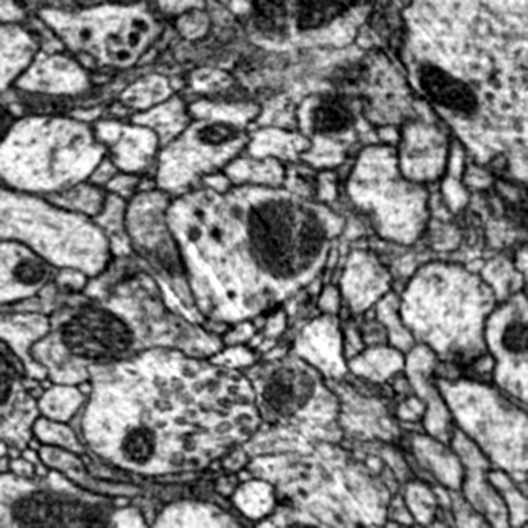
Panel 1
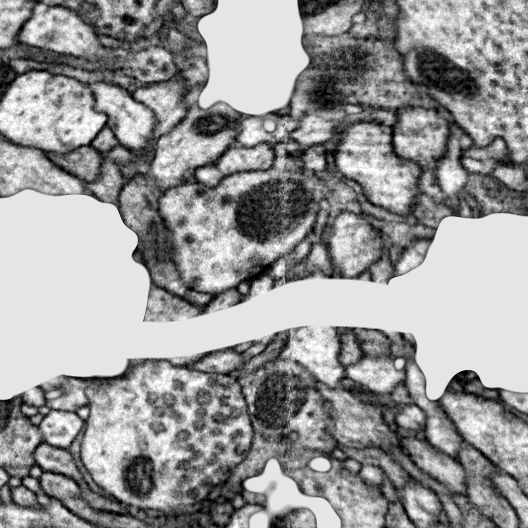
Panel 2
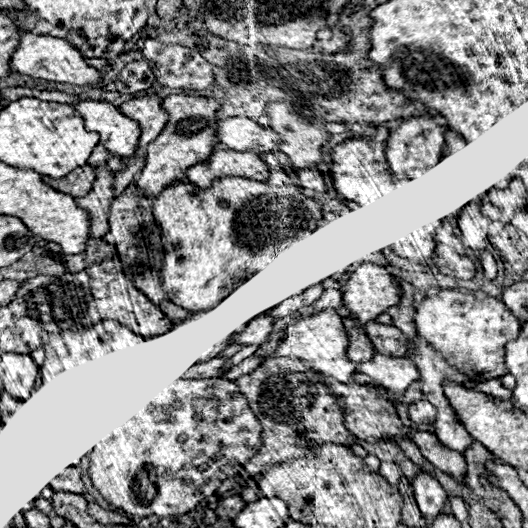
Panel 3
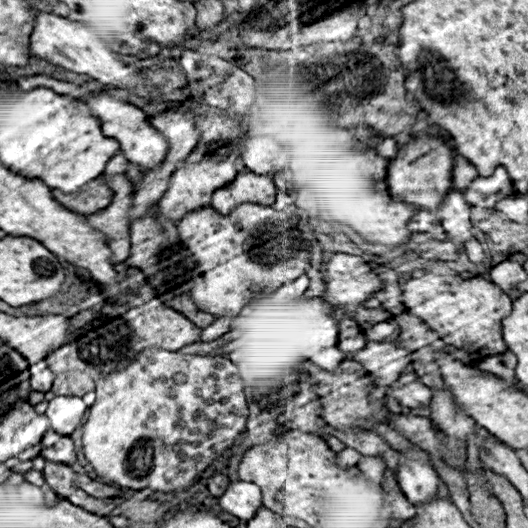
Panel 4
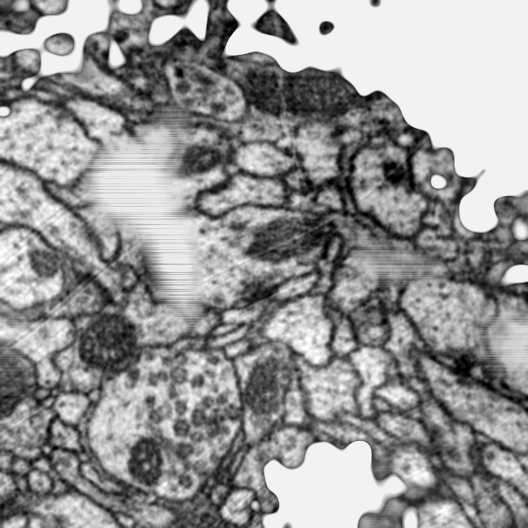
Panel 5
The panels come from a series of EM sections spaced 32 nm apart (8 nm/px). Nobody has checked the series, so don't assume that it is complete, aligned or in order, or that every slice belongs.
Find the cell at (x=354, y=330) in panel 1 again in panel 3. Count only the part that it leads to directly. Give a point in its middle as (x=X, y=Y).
(x=361, y=350)

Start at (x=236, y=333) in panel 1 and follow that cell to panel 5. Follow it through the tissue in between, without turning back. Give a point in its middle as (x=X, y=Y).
(x=203, y=326)

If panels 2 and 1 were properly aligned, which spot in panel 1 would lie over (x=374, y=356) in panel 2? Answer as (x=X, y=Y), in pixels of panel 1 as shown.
(x=374, y=348)

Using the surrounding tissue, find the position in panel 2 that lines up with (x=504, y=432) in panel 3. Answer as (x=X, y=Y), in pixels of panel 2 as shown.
(x=498, y=437)

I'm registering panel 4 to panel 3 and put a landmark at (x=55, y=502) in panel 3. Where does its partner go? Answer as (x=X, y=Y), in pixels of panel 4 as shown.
(x=47, y=474)

